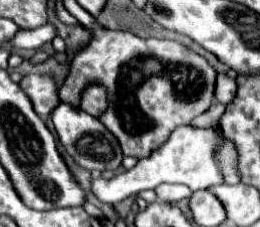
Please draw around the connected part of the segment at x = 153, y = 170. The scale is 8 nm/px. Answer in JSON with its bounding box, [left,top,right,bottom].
[93,125,223,205]

